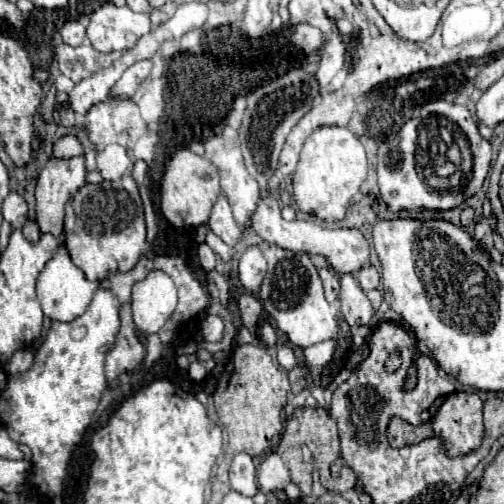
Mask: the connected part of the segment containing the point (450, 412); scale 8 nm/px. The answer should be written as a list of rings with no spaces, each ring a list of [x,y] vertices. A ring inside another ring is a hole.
[[[464,390],[454,392],[440,406],[436,418],[432,420],[432,426],[434,426],[434,436],[442,440],[444,452],[448,456],[452,456],[452,458],[466,456],[480,448],[482,436],[484,436],[483,406],[484,400],[476,392],[464,392]]]

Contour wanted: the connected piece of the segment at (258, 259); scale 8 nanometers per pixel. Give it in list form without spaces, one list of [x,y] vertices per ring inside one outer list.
[[[258,246],[248,248],[240,256],[240,266],[238,266],[238,276],[240,276],[242,286],[248,292],[254,292],[256,294],[260,290],[260,284],[264,280],[264,274],[266,274],[266,260],[264,260],[260,248]]]

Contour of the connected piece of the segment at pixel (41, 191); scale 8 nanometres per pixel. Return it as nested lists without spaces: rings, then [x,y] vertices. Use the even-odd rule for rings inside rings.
[[[76,156],[70,160],[56,160],[50,158],[44,168],[40,170],[38,182],[36,182],[36,222],[40,226],[42,234],[52,234],[56,238],[62,236],[64,230],[64,204],[66,200],[76,194],[78,188],[84,186],[84,176],[86,176],[86,168],[84,168],[84,156]]]

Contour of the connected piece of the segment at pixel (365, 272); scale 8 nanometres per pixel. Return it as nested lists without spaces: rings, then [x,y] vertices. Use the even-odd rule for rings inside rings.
[[[372,264],[360,268],[360,270],[356,272],[356,278],[358,278],[358,282],[360,282],[360,286],[362,286],[364,292],[380,286],[380,272],[378,272],[378,268],[372,266]]]

